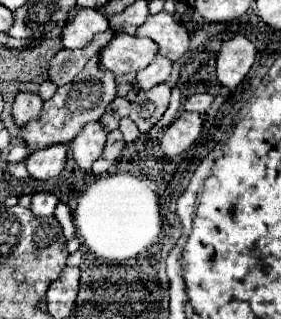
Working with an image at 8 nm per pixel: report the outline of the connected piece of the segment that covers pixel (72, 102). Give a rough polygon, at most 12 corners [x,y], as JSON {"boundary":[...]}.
{"boundary":[[83,69],[19,137],[29,153],[73,141],[117,97],[109,71]]}

